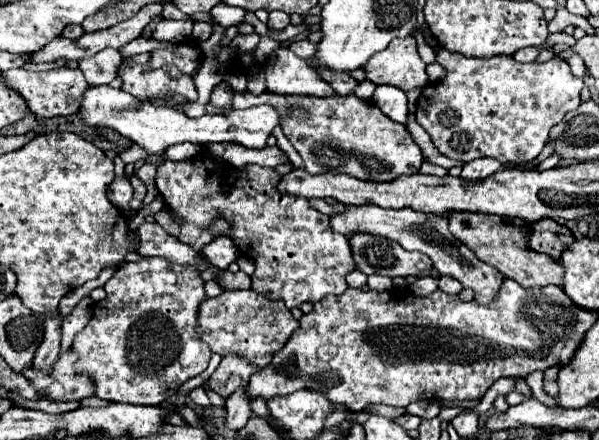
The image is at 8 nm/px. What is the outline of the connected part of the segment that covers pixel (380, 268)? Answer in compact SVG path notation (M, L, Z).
M351 233L347 235L355 269L365 275L385 275L385 277L427 277L431 275L433 263L429 257L417 251L405 251L399 243L391 239L371 235L371 233Z

